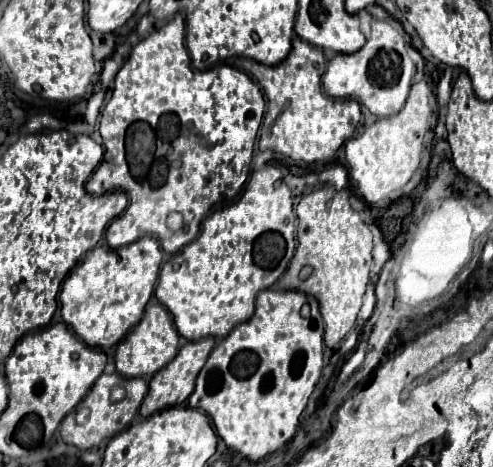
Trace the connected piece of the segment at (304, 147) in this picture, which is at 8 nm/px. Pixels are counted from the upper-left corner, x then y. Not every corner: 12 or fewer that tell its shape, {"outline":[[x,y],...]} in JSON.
{"outline":[[296,38],[264,66],[236,58],[268,98],[258,148],[312,164],[352,138],[358,102],[326,98],[326,58]]}

